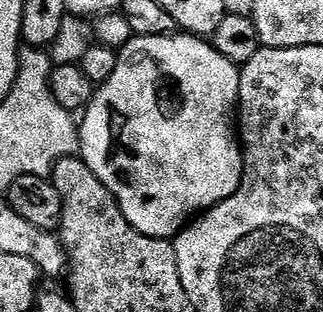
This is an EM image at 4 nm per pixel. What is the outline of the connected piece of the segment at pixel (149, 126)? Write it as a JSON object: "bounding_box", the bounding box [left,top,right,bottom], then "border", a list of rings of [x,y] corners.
{"bounding_box":[79,32,245,240],"border":[[[174,32],[168,35],[169,54],[145,54],[141,58],[141,94],[101,94],[94,93],[92,102],[84,111],[85,123],[79,126],[79,154],[89,165],[91,172],[99,176],[101,183],[115,196],[123,216],[139,232],[152,238],[166,240],[176,239],[177,235],[185,229],[190,220],[217,206],[223,200],[230,198],[241,187],[241,177],[245,167],[245,156],[241,149],[238,131],[235,129],[235,115],[238,113],[237,97],[239,96],[239,80],[241,71],[227,56],[223,56],[213,46],[212,41],[198,38],[184,32]]]}

